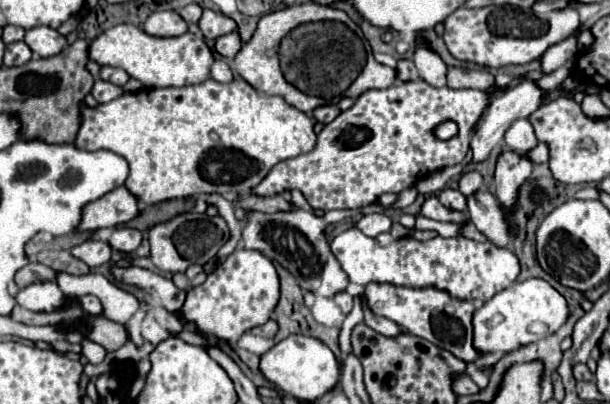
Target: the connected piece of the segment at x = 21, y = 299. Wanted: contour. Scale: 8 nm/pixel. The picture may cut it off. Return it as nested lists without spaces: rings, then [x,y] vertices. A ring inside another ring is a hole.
[[[36,281],[18,291],[16,303],[30,311],[56,311],[64,303],[64,293],[52,281]]]

